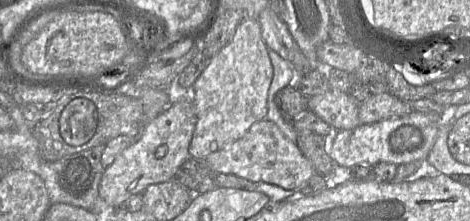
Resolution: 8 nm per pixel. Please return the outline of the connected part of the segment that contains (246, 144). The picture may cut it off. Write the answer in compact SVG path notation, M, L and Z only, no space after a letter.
M272 121L255 122L243 137L228 147L205 158L214 173L233 174L254 182L266 182L287 190L295 189L310 179L316 171L296 143L290 141Z

